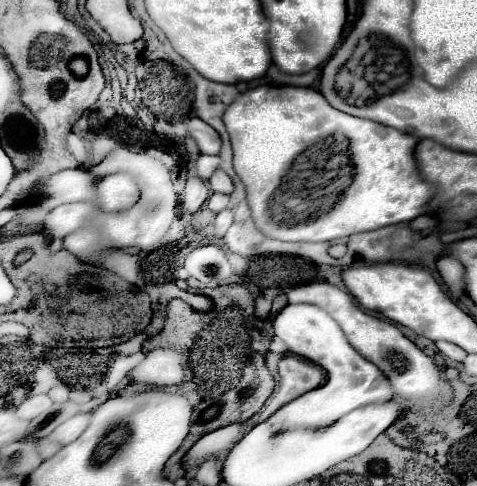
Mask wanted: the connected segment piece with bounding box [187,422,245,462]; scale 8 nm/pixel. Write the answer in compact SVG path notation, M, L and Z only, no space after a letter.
M239 422L213 430L191 446L191 450L187 452L187 458L191 462L203 462L221 452L229 452L233 448L233 444L237 444L243 438L243 434L245 434L245 430L243 430L243 424L239 424Z

